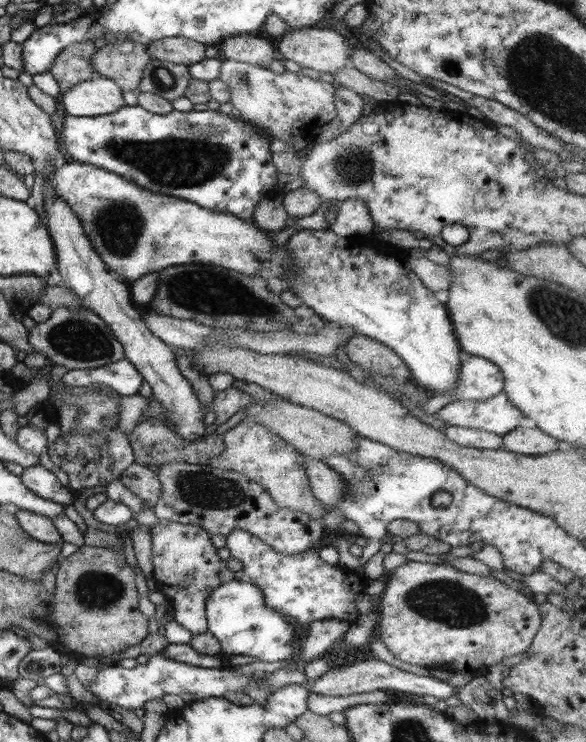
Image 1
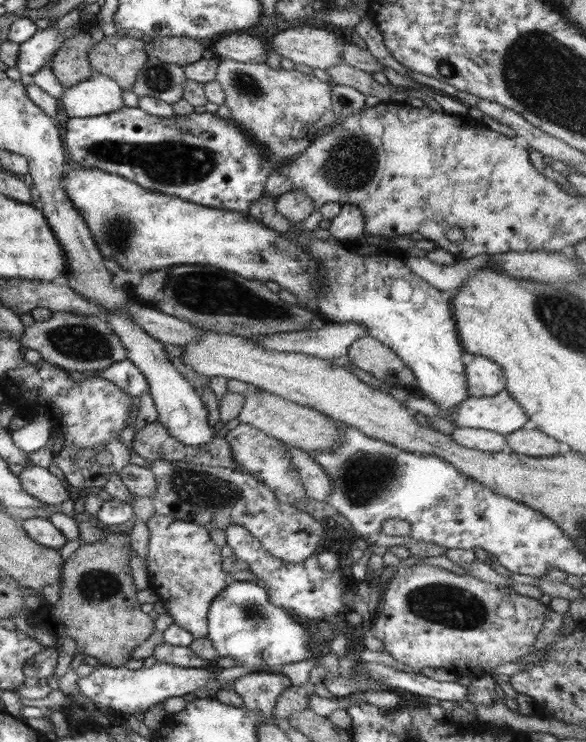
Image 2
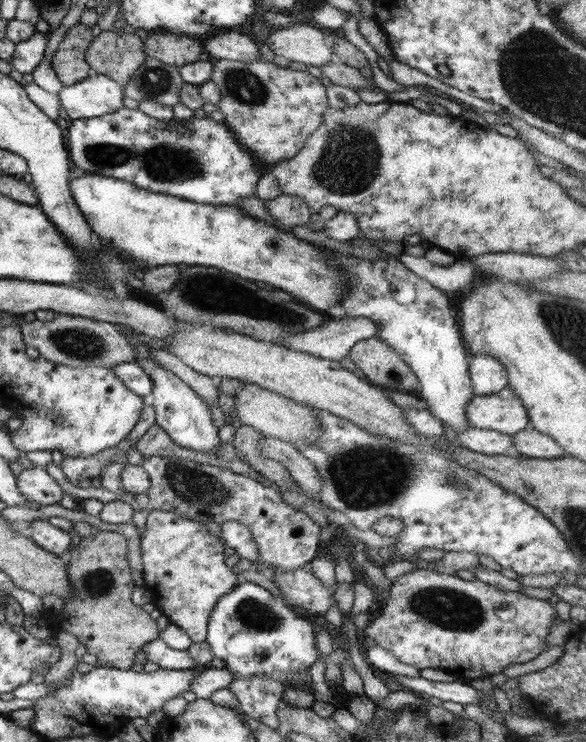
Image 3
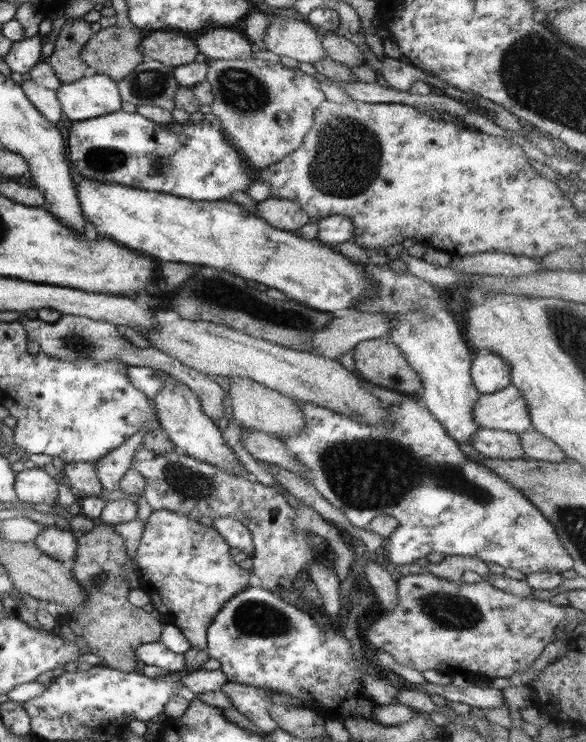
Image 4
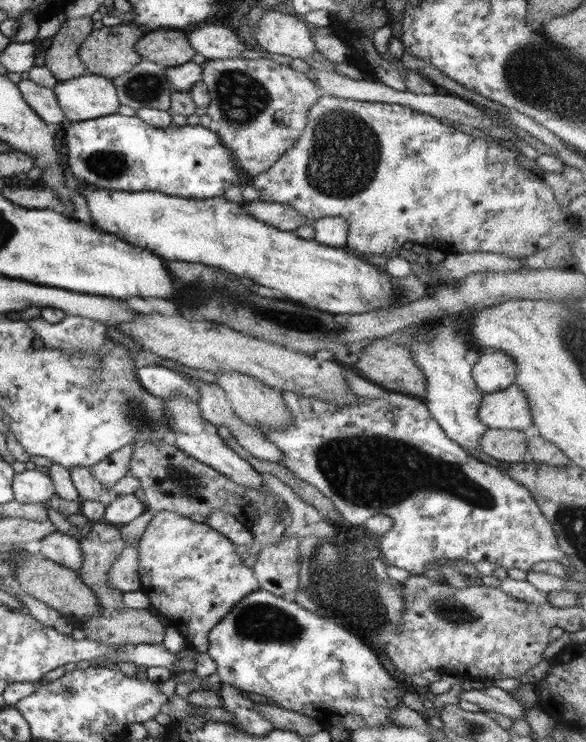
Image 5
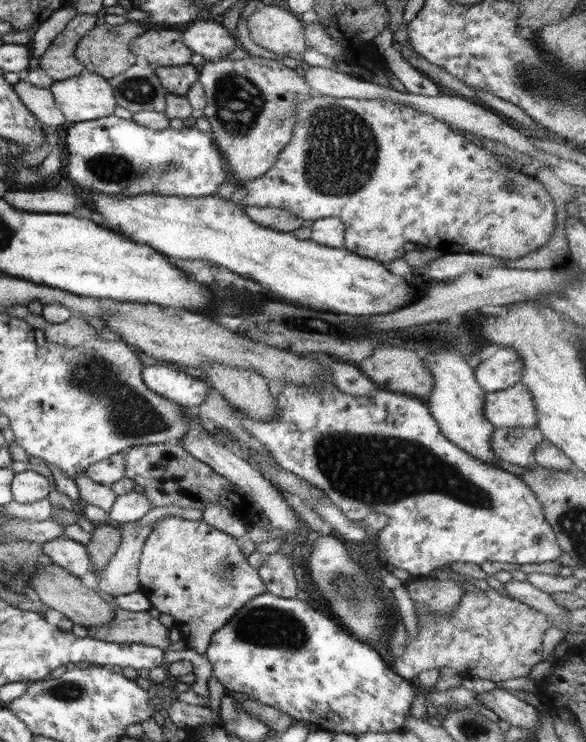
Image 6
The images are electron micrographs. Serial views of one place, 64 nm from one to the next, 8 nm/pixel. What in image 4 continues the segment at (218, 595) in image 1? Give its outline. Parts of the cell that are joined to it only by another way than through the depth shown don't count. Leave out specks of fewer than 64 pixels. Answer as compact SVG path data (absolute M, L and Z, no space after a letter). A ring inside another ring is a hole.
M248 585L236 596L227 600L216 613L207 630L207 651L212 658L220 662L220 670L226 674L229 682L239 682L251 687L266 687L275 693L296 696L304 700L304 707L315 710L325 720L341 722L345 717L371 720L377 702L365 691L363 676L372 673L384 679L381 671L370 660L370 654L352 656L347 636L332 630L320 628L312 615L299 603L284 601L271 590Z

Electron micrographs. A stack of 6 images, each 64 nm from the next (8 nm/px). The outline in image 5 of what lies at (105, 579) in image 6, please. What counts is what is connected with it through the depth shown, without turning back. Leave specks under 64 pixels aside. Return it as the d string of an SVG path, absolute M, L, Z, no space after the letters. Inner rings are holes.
M138 542L125 544L120 557L116 559L108 573L107 583L123 593L140 591L142 588L138 572L137 544Z

